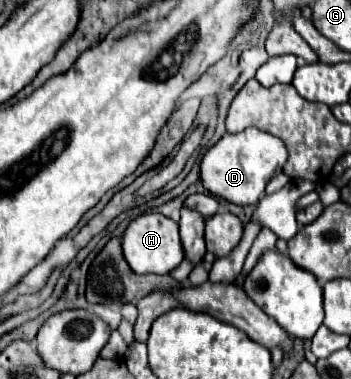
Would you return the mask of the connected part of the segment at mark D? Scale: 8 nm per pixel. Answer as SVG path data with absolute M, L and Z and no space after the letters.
M246 128L238 134L224 134L202 158L200 174L204 188L220 196L232 204L256 204L264 196L266 184L282 172L284 164L288 160L286 144L264 130L258 128Z

